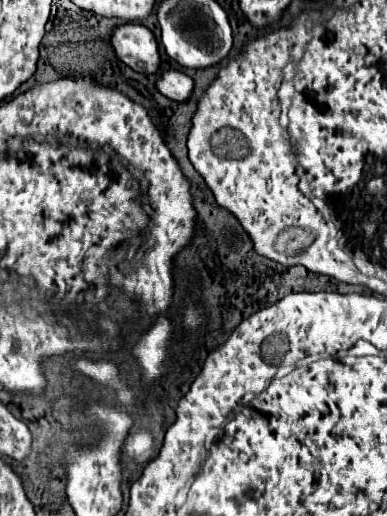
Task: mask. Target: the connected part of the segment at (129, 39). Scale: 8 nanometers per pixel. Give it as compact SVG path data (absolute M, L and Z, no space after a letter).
M121 25L113 31L111 39L117 57L133 71L143 75L157 73L161 65L159 45L153 33L143 25Z

